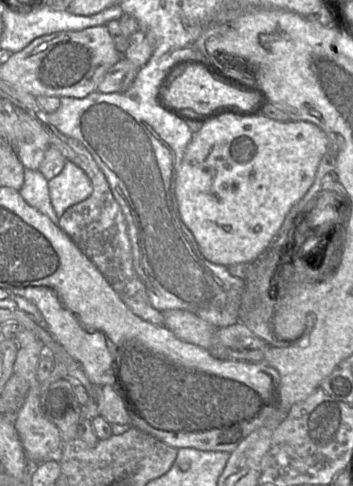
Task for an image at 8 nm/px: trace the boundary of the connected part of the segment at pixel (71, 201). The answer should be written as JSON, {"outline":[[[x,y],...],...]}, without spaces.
{"outline":[[[66,161],[63,170],[48,182],[52,206],[60,218],[71,206],[87,199],[93,192],[88,175],[74,164]]]}

